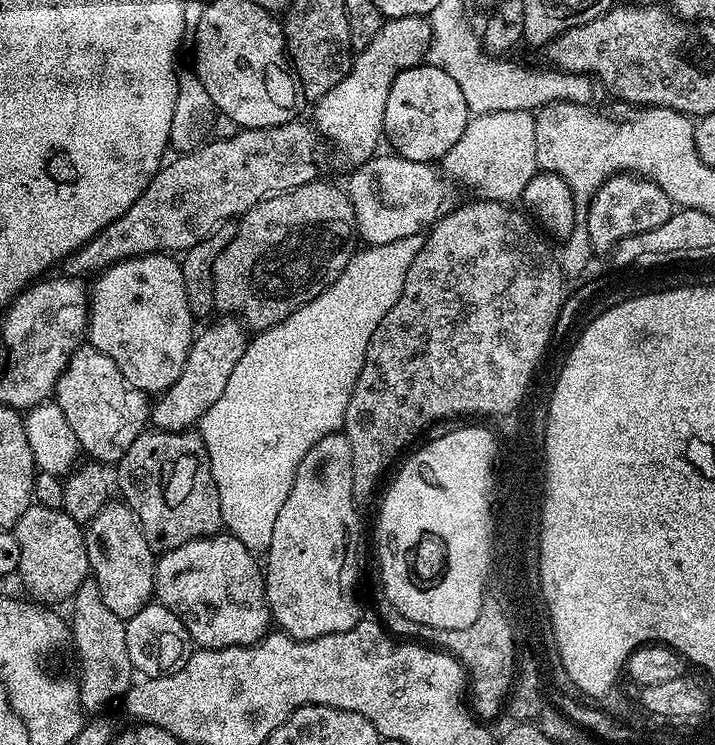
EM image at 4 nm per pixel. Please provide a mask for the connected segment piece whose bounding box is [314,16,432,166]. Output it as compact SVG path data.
M403 16L397 20L385 19L384 24L370 38L370 46L359 49L352 61L352 68L330 90L315 101L314 127L325 141L328 140L349 160L349 165L371 160L384 136L386 94L399 72L419 68L425 63L428 47L432 42L432 25L422 16Z

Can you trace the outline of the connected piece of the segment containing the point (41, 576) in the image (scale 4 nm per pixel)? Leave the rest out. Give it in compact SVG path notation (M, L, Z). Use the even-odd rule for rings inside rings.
M33 503L18 518L14 529L20 551L18 579L24 583L31 599L41 606L56 606L71 601L84 580L89 579L88 555L84 541L85 529L70 514L59 508Z

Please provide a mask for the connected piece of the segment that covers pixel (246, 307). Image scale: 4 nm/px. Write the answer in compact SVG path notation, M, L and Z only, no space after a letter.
M323 178L258 202L239 217L230 246L226 246L226 250L218 254L218 262L214 262L215 311L239 320L253 333L265 332L281 324L294 314L294 310L318 298L318 294L336 281L346 262L350 262L357 251L357 236L354 208L348 201L347 191L341 185L339 188L336 184L327 184Z

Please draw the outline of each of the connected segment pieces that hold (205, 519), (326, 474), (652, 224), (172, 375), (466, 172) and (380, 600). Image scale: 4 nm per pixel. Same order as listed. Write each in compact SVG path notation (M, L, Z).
M145 430L141 432L138 438L134 438L134 442L130 442L130 450L126 450L126 454L122 454L122 458L116 461L114 471L116 471L116 480L114 476L115 487L116 484L120 487L120 492L124 495L121 496L123 503L127 504L128 509L136 515L136 520L140 523L142 534L146 538L146 542L152 548L153 553L169 552L178 546L182 546L186 542L194 542L195 540L206 538L207 536L215 536L221 531L224 519L222 518L222 510L218 502L218 490L216 489L216 483L212 477L212 467L210 466L208 451L204 445L203 438L200 437L199 431L161 432L159 430Z
M343 431L331 432L322 437L310 450L306 450L306 458L296 468L296 477L290 486L290 494L286 494L286 502L282 502L282 510L278 510L278 519L274 522L274 538L270 538L270 546L266 550L268 565L263 565L264 593L268 599L268 610L275 627L279 631L285 632L287 636L292 636L295 640L313 640L322 638L326 634L335 632L345 632L353 628L362 619L360 604L356 601L356 575L360 572L360 564L356 561L356 555L360 552L360 516L358 505L354 494L354 478L352 477L352 455L350 454L350 444L344 436Z
M622 172L612 176L594 194L588 211L588 237L592 243L593 253L611 253L622 238L630 238L630 234L642 234L646 230L658 230L662 222L672 217L674 205L672 199L654 182L644 176L631 172Z
M157 254L118 261L100 272L95 277L96 285L93 283L90 288L87 343L109 356L114 366L122 370L122 378L126 378L130 386L145 394L165 392L167 388L174 386L174 382L178 382L194 339L194 317L186 302L186 286L182 278L180 260L171 260L172 258L168 254Z
M510 110L469 117L466 130L444 156L440 166L442 170L456 168L456 172L451 172L448 178L457 185L460 183L467 189L475 190L476 180L484 180L484 184L496 184L496 192L500 192L494 201L519 201L530 178L539 169L535 115L529 110Z
M382 594L377 595L376 612L379 623L393 637L435 646L455 656L463 664L466 680L470 685L470 707L481 721L489 722L499 712L505 711L506 701L514 687L517 657L512 655L513 645L512 640L508 640L508 624L504 624L504 616L500 616L496 608L482 608L478 618L474 618L474 622L470 622L470 626L462 630L438 630L434 626L422 626L406 618L406 614L398 611Z

